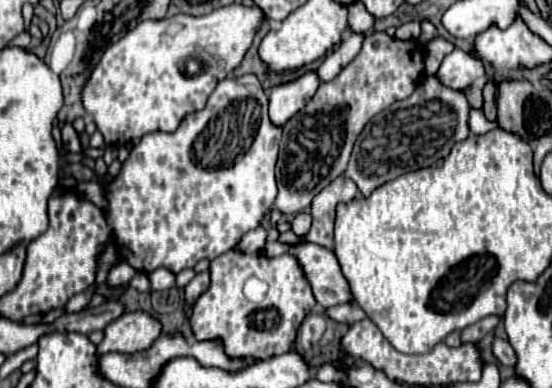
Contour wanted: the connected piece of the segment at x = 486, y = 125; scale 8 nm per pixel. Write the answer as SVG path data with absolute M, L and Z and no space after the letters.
M472 108L470 110L470 130L474 134L484 134L488 130L494 130L498 126L498 120L490 122L486 116L484 116L484 110L482 108Z

